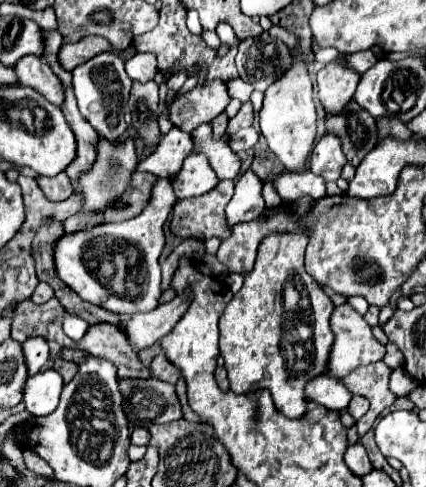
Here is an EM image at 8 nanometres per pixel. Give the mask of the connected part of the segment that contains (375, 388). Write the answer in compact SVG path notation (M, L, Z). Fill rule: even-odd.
M377 361L355 369L343 379L343 383L351 393L363 395L371 403L369 411L355 423L359 437L363 437L375 425L379 413L389 409L397 399L397 395L393 395L389 389L389 369L383 361Z

